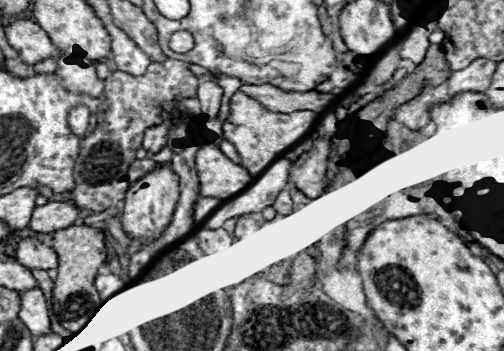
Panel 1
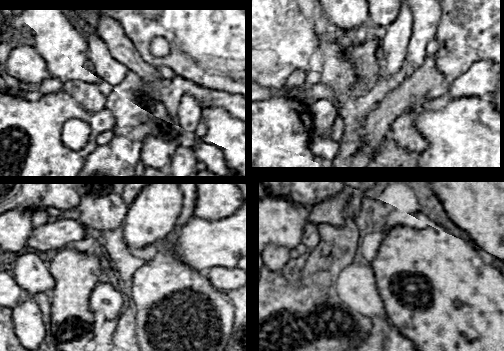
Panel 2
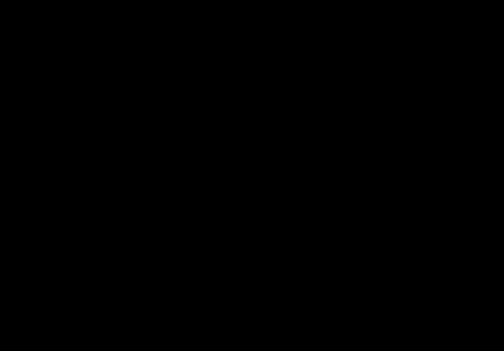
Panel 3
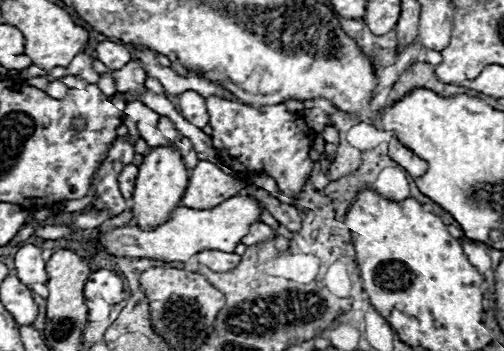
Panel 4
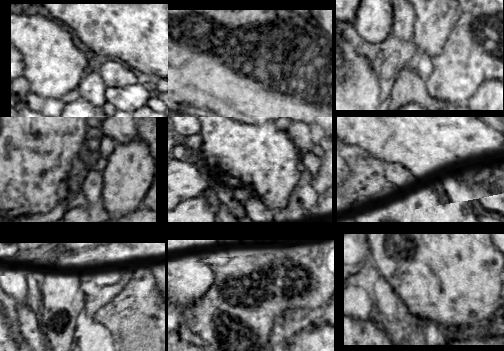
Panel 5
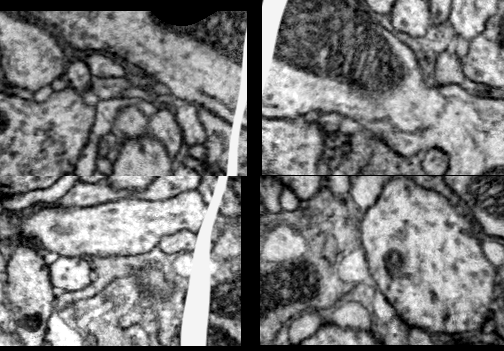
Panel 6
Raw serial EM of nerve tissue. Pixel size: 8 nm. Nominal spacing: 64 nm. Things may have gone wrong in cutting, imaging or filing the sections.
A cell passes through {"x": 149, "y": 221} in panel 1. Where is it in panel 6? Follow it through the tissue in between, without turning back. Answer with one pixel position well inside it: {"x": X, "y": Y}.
{"x": 142, "y": 172}

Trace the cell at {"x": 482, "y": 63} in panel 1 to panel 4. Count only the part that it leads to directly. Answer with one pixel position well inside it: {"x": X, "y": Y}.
{"x": 497, "y": 82}

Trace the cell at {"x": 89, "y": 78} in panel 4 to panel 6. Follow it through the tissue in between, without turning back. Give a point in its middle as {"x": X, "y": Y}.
{"x": 78, "y": 75}

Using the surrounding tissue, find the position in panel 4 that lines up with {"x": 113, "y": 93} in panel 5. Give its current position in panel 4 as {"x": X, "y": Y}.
{"x": 106, "y": 69}

